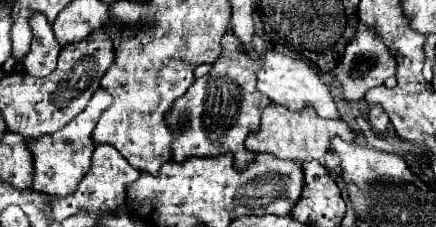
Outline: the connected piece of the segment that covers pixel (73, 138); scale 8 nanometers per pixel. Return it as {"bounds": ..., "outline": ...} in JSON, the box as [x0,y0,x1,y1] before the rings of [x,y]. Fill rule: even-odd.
{"bounds":[25,90,111,194],"outline":[[[97,90],[87,104],[87,108],[75,116],[63,130],[57,130],[55,134],[43,134],[39,138],[25,138],[27,148],[33,156],[33,188],[47,194],[71,194],[75,186],[79,184],[79,178],[87,172],[91,154],[95,150],[95,144],[91,140],[91,132],[101,116],[101,112],[111,104],[111,96],[105,90]]]}

